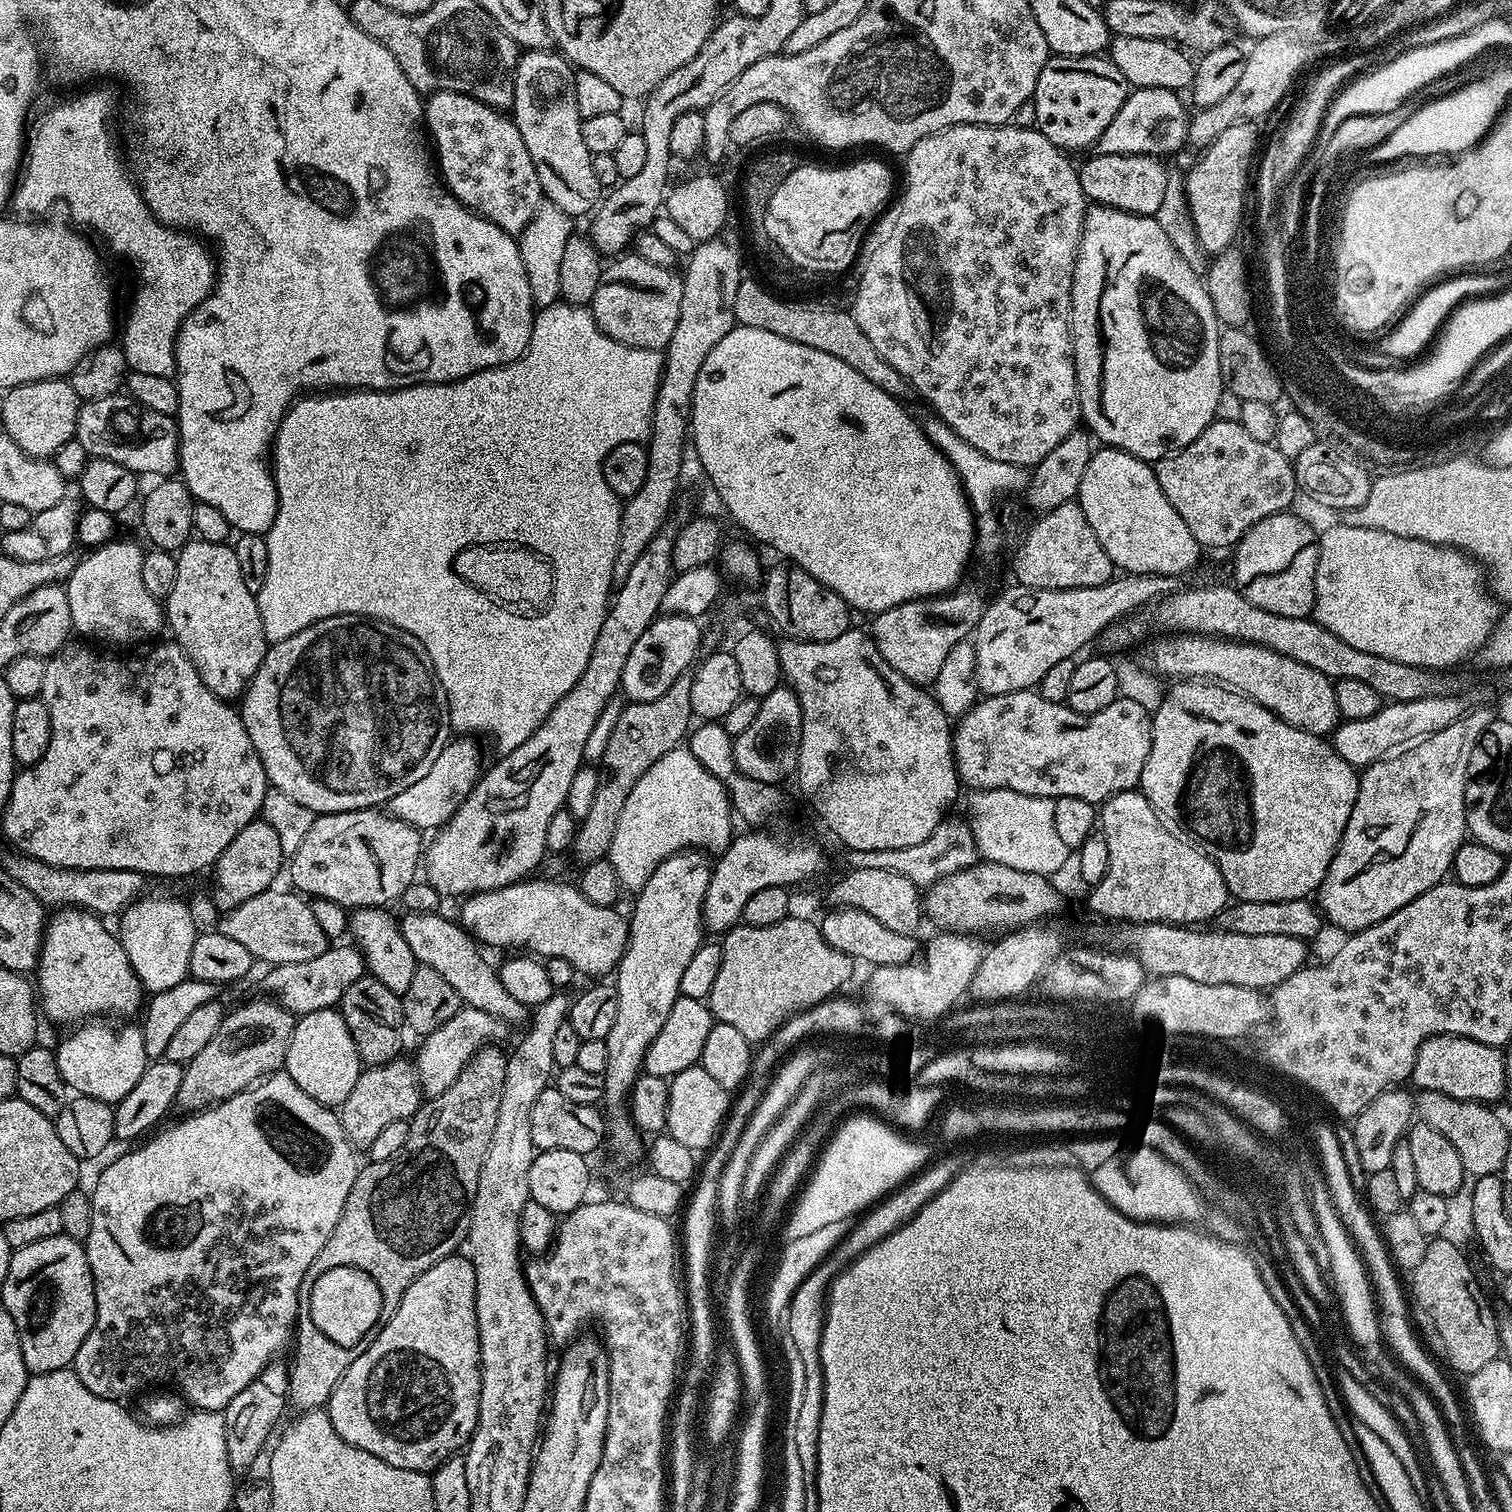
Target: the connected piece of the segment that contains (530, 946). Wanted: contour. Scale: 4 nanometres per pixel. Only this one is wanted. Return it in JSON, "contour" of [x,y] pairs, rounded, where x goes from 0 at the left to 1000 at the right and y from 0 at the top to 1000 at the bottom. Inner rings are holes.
{"contour":[[[347,581],[337,586],[332,586],[329,589],[313,590],[306,593],[304,601],[304,610],[318,625],[326,624],[328,627],[339,627],[349,628],[357,634],[366,632],[374,634],[377,639],[380,639],[382,644],[386,643],[389,647],[399,647],[410,637],[411,631],[415,627],[415,608],[407,604],[407,600],[399,601],[393,599],[390,594],[384,591],[380,584],[375,585],[373,582],[354,582]]]}

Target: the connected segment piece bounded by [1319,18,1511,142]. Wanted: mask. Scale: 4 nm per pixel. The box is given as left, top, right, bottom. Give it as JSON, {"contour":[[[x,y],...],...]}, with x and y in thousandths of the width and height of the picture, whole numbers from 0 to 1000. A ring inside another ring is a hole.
{"contour":[[[989,12],[980,13],[971,21],[960,24],[958,26],[948,29],[940,29],[927,34],[926,39],[923,42],[921,42],[920,45],[917,46],[913,42],[908,44],[904,49],[899,50],[896,58],[892,58],[889,63],[878,70],[878,75],[876,76],[876,80],[873,84],[872,92],[876,94],[880,91],[885,83],[887,83],[888,81],[892,78],[922,73],[922,70],[925,70],[930,64],[935,62],[940,57],[954,52],[957,48],[962,47],[962,45],[974,42],[979,38],[979,36],[982,36],[986,30],[994,28],[999,23],[999,21],[995,18],[994,15]]]}

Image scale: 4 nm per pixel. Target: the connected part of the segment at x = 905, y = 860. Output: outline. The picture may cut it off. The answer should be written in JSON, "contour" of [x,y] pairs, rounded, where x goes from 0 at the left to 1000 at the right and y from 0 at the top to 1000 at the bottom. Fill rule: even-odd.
{"contour":[[[626,541],[615,552],[615,554],[611,557],[607,557],[605,560],[597,560],[593,562],[575,562],[565,563],[561,564],[561,573],[564,575],[585,575],[589,577],[597,578],[602,581],[608,587],[613,587],[623,580],[632,577],[635,575],[639,575],[646,571],[647,564],[645,556],[640,544],[632,544],[630,541]]]}

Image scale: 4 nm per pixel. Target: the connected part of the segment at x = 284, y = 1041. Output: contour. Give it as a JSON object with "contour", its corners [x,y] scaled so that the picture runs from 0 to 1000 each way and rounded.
{"contour":[[[172,661],[175,661],[167,661],[155,669],[153,667],[145,677],[144,684],[142,684],[142,687],[136,689],[136,692],[124,702],[120,713],[120,718],[116,724],[116,730],[118,732],[124,733],[122,734],[140,733],[142,730],[146,730],[147,728],[151,728],[153,725],[161,722],[178,710],[185,710],[187,707],[193,682],[196,680],[196,673],[192,668],[187,667],[185,661]]]}

